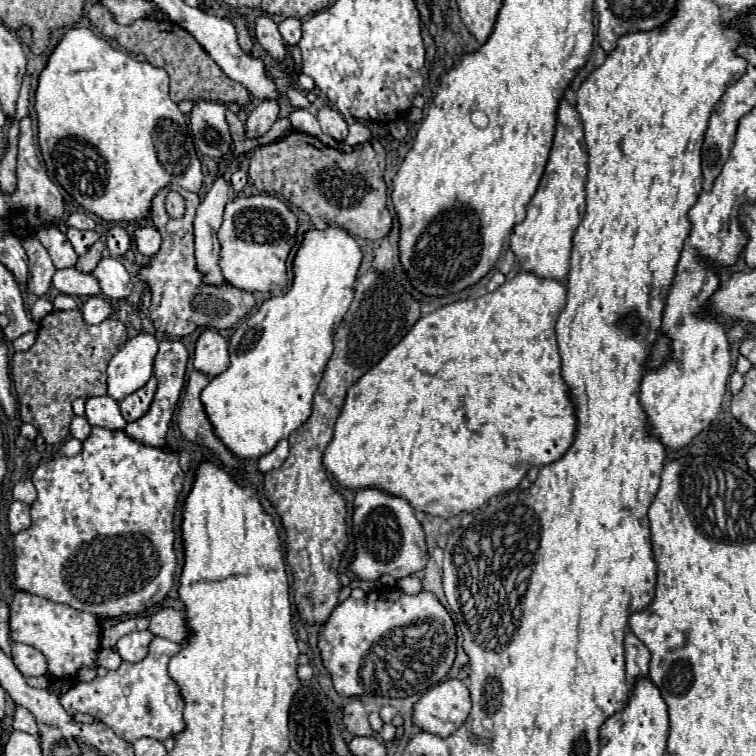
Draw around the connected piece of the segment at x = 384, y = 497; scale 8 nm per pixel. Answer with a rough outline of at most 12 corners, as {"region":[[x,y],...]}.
{"region":[[359,489],[353,511],[363,581],[421,571],[427,545],[409,501]]}

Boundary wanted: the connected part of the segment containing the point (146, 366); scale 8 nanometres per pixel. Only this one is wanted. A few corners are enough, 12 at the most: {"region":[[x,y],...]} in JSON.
{"region":[[129,339],[109,361],[107,395],[123,401],[153,375],[157,339]]}

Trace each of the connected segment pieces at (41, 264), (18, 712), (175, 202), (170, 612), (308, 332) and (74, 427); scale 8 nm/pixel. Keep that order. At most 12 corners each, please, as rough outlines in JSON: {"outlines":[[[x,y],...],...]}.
{"outlines":[[[37,235],[23,237],[29,261],[25,289],[43,297],[55,265]],[[25,707],[15,709],[13,727],[39,737],[35,717]],[[177,191],[167,195],[167,211],[171,217],[185,213],[185,203]],[[159,609],[149,629],[175,643],[189,639],[185,613]],[[311,229],[201,391],[241,459],[311,415],[361,265]],[[85,417],[71,419],[71,437],[85,441],[91,433],[91,425]]]}

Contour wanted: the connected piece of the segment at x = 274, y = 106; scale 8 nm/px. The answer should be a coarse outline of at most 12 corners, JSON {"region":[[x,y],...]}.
{"region":[[265,99],[247,119],[247,137],[261,137],[279,117],[279,101]]}

